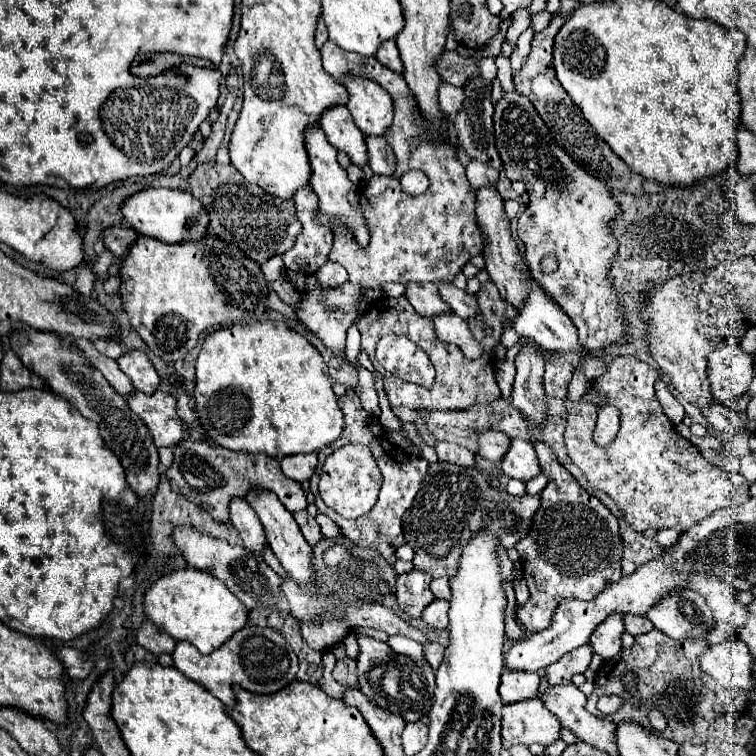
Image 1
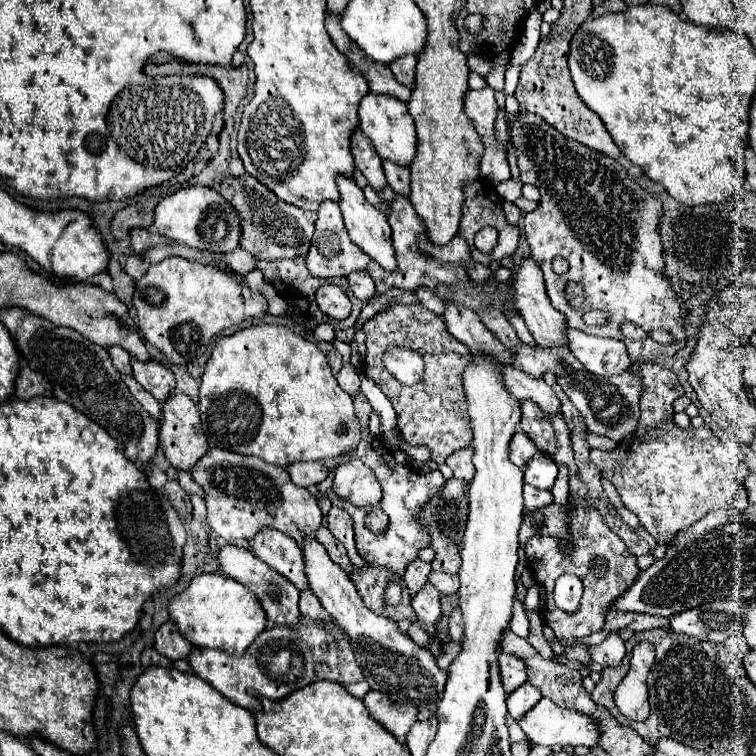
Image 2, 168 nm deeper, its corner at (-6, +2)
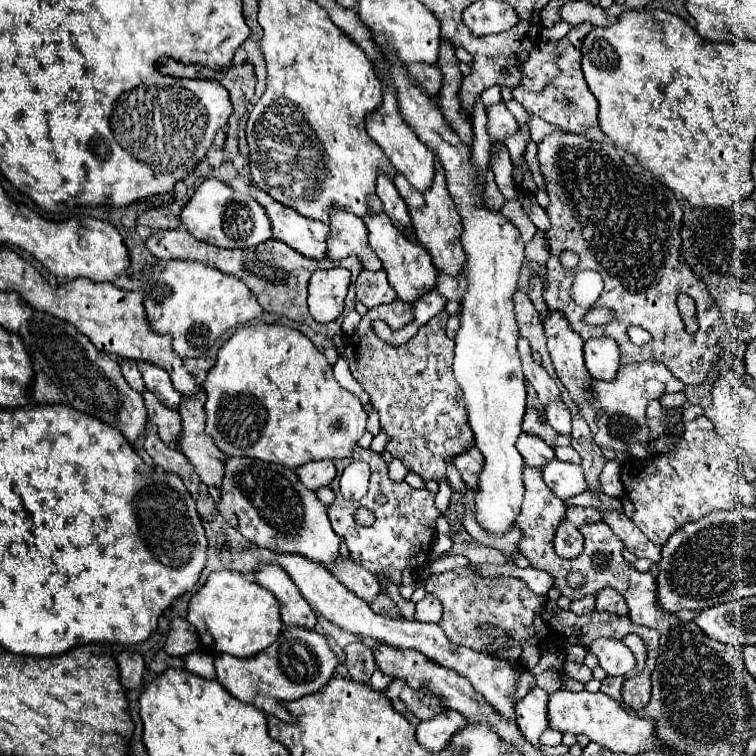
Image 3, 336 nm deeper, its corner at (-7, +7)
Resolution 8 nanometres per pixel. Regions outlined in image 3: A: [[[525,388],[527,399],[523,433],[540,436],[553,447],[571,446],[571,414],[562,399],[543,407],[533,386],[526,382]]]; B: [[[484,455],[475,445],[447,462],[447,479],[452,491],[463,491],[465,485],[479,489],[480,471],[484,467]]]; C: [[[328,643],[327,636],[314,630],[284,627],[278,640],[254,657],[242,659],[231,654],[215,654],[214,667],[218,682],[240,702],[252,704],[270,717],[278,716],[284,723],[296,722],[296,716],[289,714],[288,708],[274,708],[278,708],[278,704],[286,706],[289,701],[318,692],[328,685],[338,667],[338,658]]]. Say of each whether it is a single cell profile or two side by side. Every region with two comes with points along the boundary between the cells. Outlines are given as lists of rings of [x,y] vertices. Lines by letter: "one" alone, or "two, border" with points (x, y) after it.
A: two, border (545, 407), (544, 416), (546, 421), (558, 432), (570, 435)
B: two, border (453, 461), (452, 465), (465, 484)
C: one

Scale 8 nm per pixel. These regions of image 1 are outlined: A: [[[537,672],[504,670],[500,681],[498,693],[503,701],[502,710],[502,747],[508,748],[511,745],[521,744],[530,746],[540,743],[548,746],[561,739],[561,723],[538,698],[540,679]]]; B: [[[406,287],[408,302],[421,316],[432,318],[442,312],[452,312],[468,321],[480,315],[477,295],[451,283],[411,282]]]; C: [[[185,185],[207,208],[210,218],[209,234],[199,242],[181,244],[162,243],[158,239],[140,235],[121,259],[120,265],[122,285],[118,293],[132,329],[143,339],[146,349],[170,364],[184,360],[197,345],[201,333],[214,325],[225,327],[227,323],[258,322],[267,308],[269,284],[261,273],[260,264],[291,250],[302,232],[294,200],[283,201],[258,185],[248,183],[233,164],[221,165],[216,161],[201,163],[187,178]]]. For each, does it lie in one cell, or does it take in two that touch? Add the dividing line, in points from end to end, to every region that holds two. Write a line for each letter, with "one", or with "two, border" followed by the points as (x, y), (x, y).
A: two, border (537, 697), (533, 696), (504, 705)
B: two, border (436, 284), (440, 296), (452, 311)
C: two, border (209, 232), (226, 242), (234, 244), (248, 258), (253, 259), (259, 264)

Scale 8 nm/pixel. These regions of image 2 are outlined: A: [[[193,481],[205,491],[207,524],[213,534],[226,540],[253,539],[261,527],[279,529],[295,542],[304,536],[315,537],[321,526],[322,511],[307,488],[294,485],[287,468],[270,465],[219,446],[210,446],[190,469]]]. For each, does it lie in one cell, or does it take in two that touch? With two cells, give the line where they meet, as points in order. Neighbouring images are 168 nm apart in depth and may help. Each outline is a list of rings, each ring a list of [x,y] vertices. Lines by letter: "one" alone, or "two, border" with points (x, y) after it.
A: one

